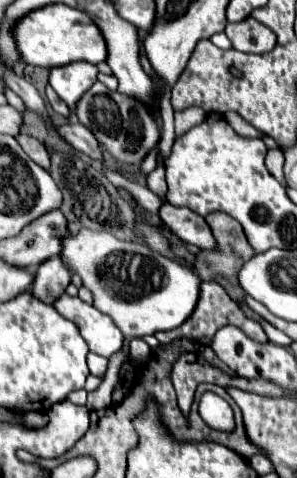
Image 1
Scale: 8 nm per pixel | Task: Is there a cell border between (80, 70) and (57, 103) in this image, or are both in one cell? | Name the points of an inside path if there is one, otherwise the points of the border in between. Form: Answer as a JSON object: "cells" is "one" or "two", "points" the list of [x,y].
{"cells":"two","points":[[48,84],[72,110]]}

